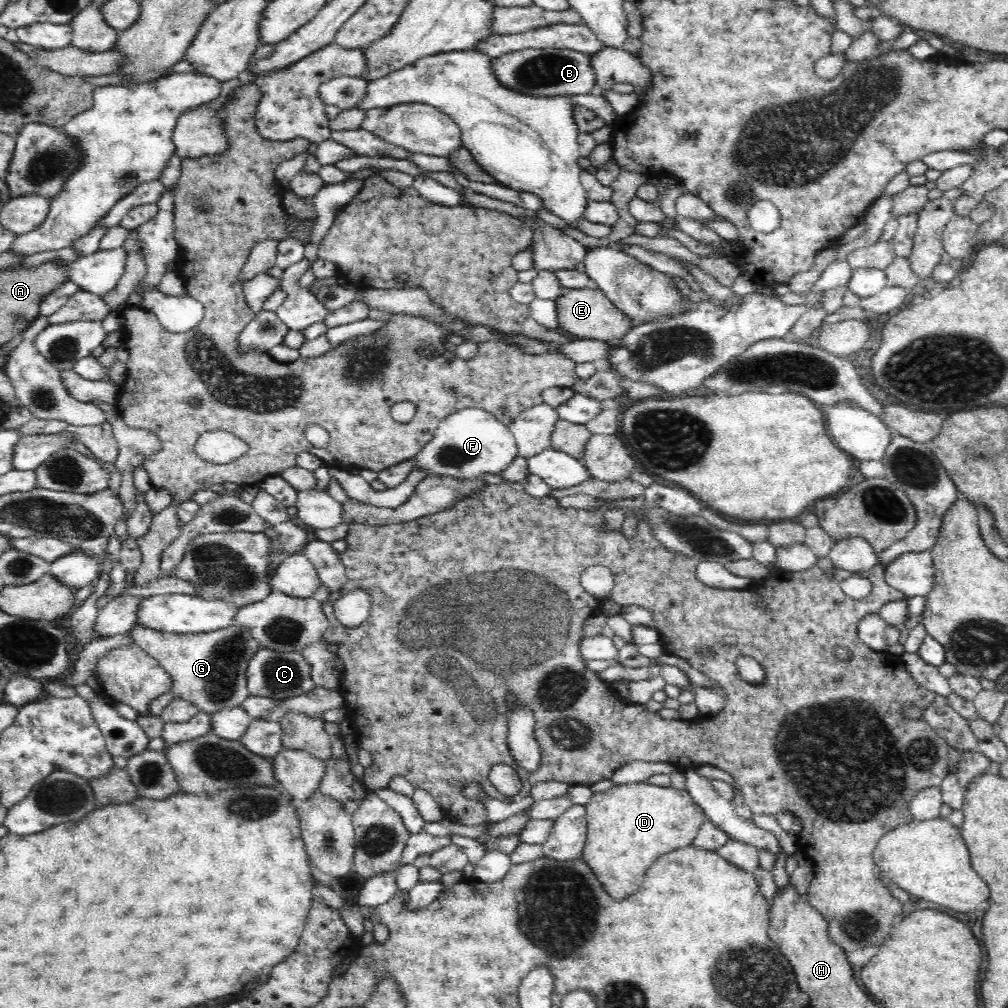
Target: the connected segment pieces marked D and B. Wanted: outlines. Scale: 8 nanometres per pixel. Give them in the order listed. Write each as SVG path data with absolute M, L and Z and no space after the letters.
M647 781L630 784L613 785L606 791L593 793L586 811L586 842L580 856L586 865L592 868L596 878L602 882L606 892L614 900L624 900L632 892L636 892L642 884L646 870L666 852L672 852L691 844L696 838L702 824L708 821L704 811L694 802L687 790L678 790L653 785Z
M524 48L517 52L510 52L494 60L493 71L502 84L519 90L529 92L534 96L572 96L591 93L597 83L597 73L593 60L595 56L566 48Z

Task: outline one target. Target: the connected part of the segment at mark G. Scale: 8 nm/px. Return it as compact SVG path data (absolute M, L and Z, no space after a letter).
M232 624L212 632L178 634L135 625L131 633L135 644L153 656L171 674L173 691L177 696L193 702L200 711L215 713L224 707L240 706L251 695L247 687L248 661L260 650L261 644L258 644L249 628Z

